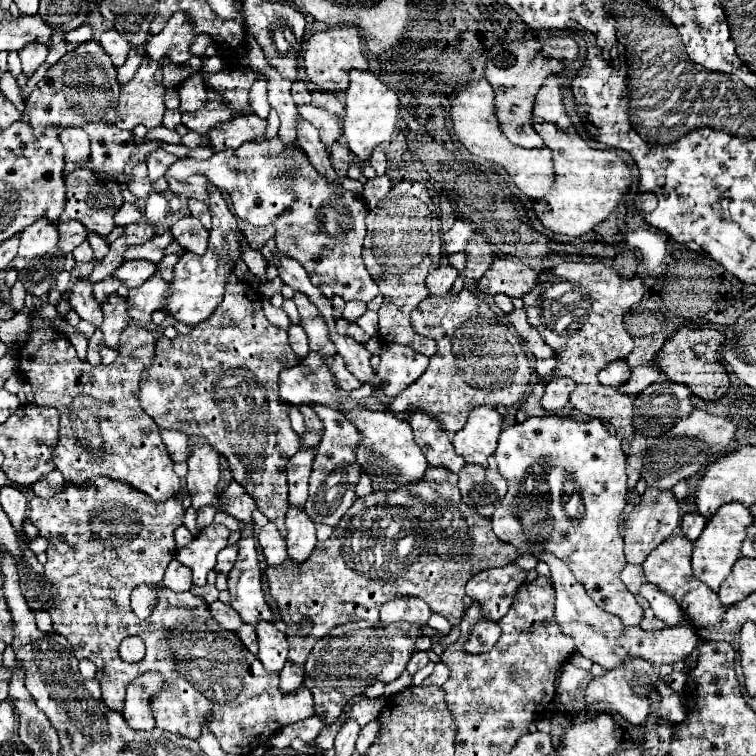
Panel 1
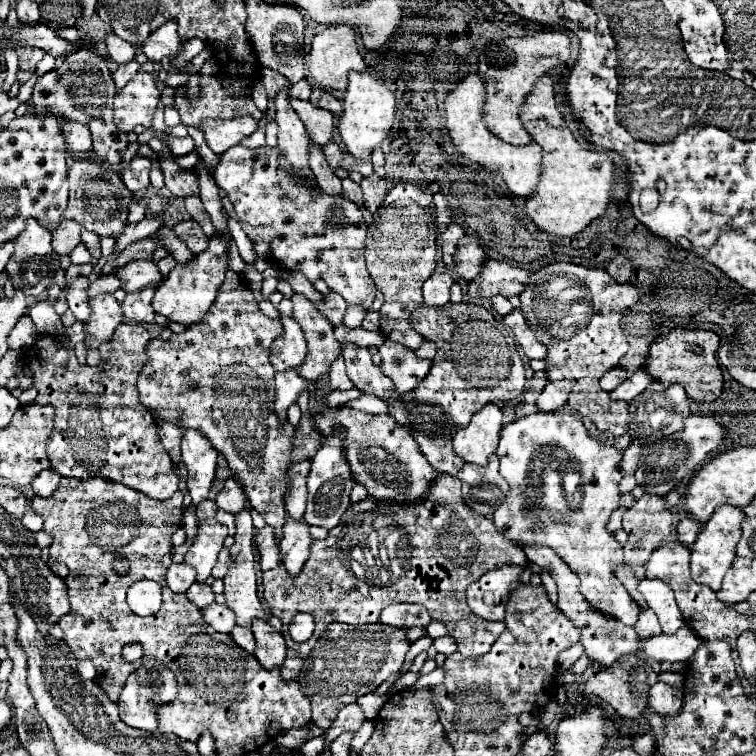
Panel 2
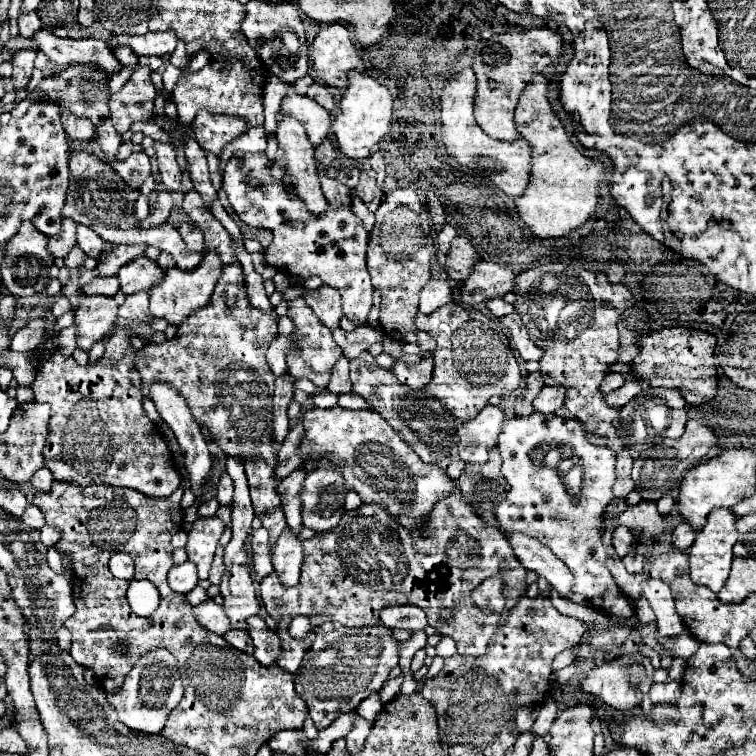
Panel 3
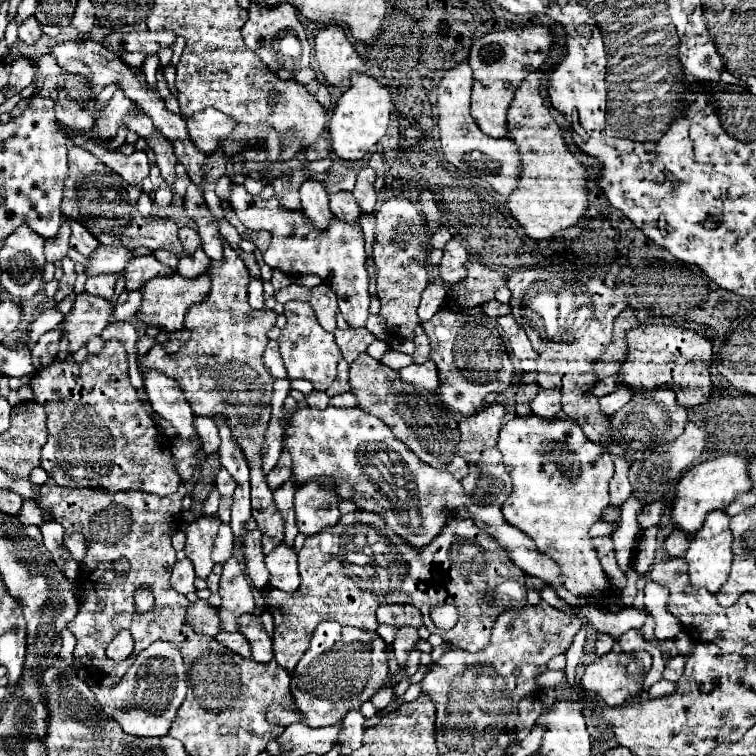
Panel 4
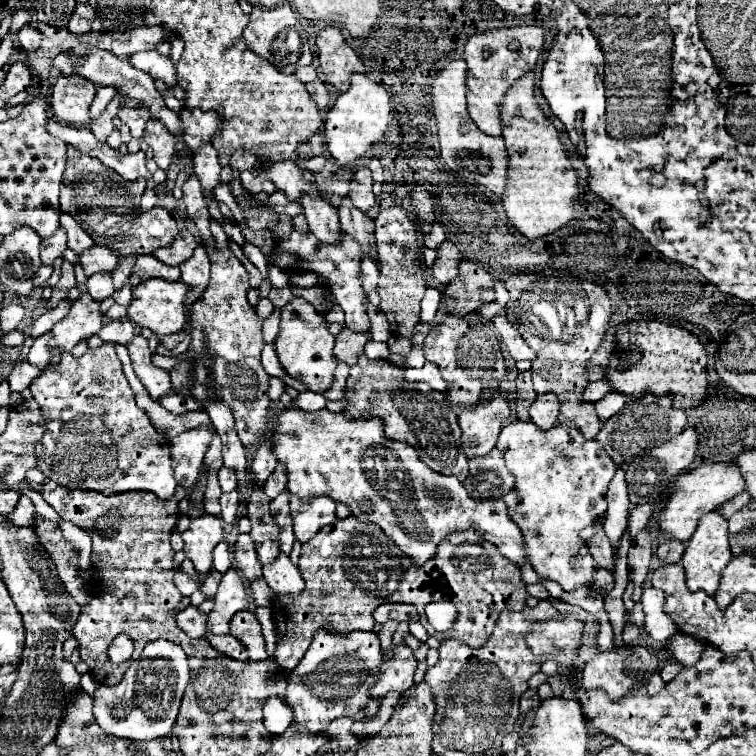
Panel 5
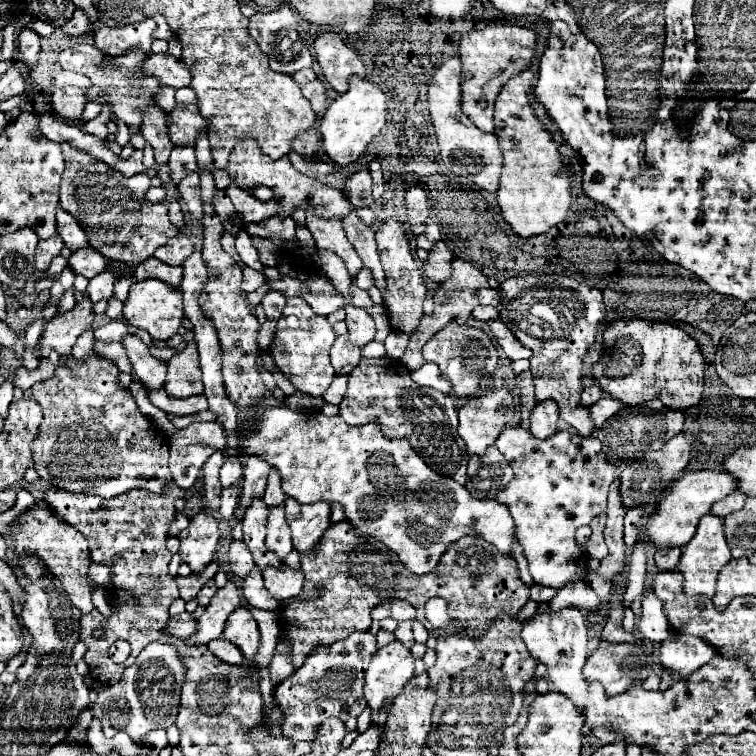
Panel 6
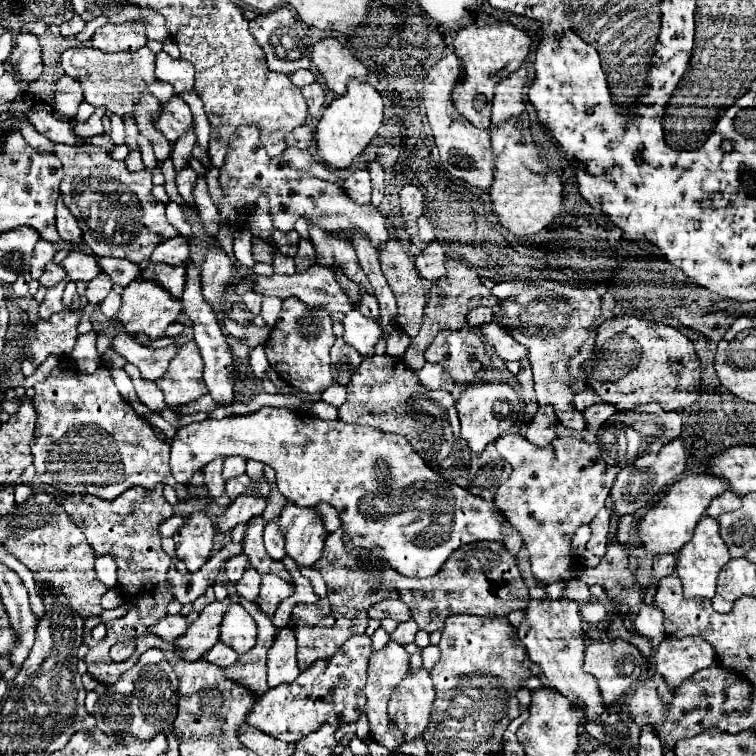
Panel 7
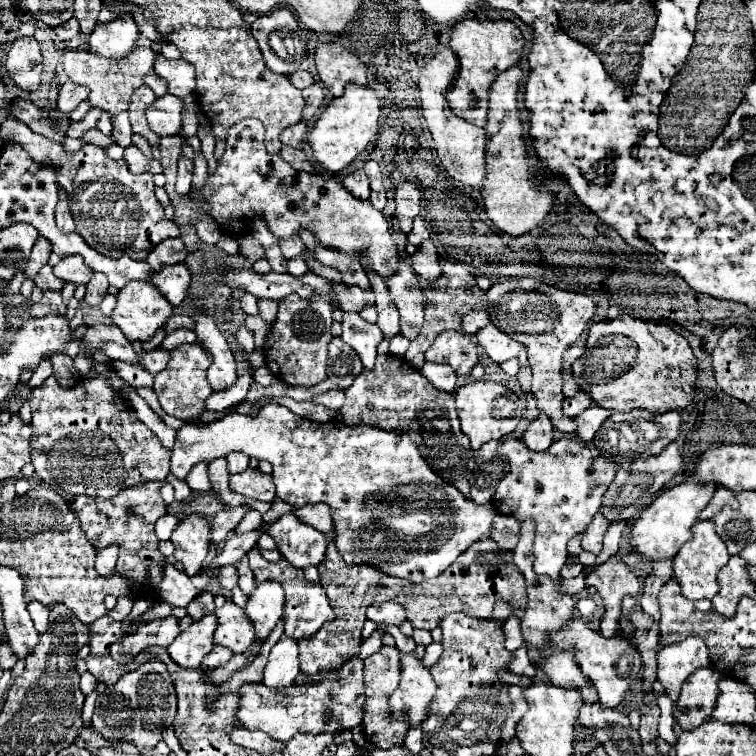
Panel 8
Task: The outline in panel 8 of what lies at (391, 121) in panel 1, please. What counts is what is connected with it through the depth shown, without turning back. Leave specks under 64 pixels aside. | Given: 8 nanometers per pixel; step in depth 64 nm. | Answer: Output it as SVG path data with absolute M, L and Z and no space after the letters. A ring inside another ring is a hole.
M346 84L344 94L334 98L326 110L318 116L312 130L308 132L308 144L314 152L316 164L320 164L326 172L336 174L346 168L378 134L378 118L380 112L374 112L376 92L372 88L362 88L358 84Z

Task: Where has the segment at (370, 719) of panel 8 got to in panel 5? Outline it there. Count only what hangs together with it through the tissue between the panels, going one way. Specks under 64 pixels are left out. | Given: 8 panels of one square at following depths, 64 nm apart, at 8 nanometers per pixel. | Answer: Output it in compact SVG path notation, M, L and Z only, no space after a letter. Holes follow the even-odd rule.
M406 644L392 646L392 656L388 658L384 654L384 662L380 666L380 674L374 682L374 686L368 690L368 696L378 700L384 698L388 692L404 692L414 684L414 670L416 670L416 658L414 652Z

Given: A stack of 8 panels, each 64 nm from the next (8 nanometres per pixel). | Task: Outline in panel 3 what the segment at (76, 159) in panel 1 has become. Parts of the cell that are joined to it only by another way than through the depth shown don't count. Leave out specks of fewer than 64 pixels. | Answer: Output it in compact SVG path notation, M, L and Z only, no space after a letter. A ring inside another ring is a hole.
M66 108L60 110L60 116L62 116L62 126L64 126L70 140L74 140L74 142L90 142L94 138L94 124L90 120L76 118Z

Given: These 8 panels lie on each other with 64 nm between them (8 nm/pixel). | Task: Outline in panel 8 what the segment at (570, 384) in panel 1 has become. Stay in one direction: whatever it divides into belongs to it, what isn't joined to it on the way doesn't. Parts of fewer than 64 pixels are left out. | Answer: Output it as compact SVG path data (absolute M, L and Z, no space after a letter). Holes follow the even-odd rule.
M540 414L530 426L528 430L524 432L522 440L524 444L534 450L534 452L542 452L546 450L550 444L552 444L552 424L550 424L550 418L546 414Z

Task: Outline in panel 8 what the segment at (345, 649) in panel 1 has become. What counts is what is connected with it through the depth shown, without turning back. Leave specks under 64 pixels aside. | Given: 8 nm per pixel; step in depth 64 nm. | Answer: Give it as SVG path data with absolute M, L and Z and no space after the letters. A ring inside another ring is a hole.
M354 658L338 670L330 670L328 680L322 680L318 684L288 686L284 692L270 690L264 684L244 684L236 692L240 694L240 708L236 712L236 718L244 728L262 730L280 742L286 742L290 736L296 736L300 732L332 734L340 728L354 728L362 722L362 668L364 662L360 658Z

